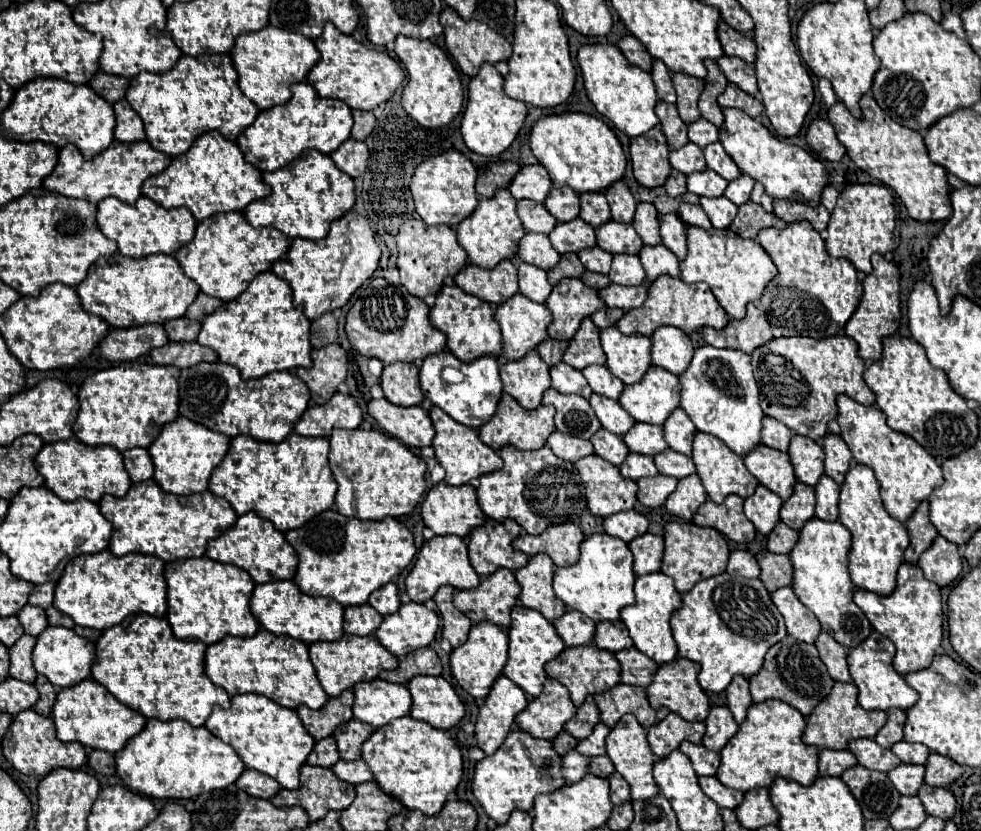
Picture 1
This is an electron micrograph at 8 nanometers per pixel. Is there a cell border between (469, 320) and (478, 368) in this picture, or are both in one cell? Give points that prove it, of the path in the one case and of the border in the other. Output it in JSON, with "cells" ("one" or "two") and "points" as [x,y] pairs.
{"cells":"two","points":[[446,350],[449,350],[457,359],[466,362],[471,362],[473,359],[490,354],[500,357]]}

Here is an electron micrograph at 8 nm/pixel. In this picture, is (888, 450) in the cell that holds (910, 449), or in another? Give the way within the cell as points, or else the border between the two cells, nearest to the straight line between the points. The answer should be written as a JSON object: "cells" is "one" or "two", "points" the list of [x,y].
{"cells":"one","points":[[898,453]]}

